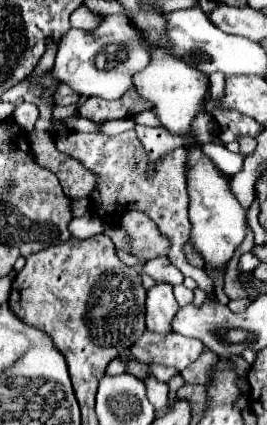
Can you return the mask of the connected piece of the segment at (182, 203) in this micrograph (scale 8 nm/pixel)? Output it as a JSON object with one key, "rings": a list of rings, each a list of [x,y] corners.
{"rings":[[[127,130],[119,136],[105,138],[101,134],[83,134],[83,132],[69,132],[65,138],[55,138],[55,146],[59,152],[69,154],[77,162],[81,162],[87,170],[91,170],[97,176],[95,194],[101,194],[109,200],[91,200],[91,210],[107,224],[117,222],[127,210],[139,210],[145,212],[159,228],[163,236],[169,238],[169,260],[189,278],[197,282],[201,290],[207,294],[213,294],[213,284],[207,274],[191,266],[187,262],[187,256],[183,252],[183,246],[189,240],[189,220],[187,220],[187,190],[185,190],[185,176],[181,174],[181,148],[175,148],[173,152],[163,154],[155,166],[153,174],[149,174],[149,156],[145,154],[145,148],[141,146],[139,138],[135,136],[135,130]]]}

